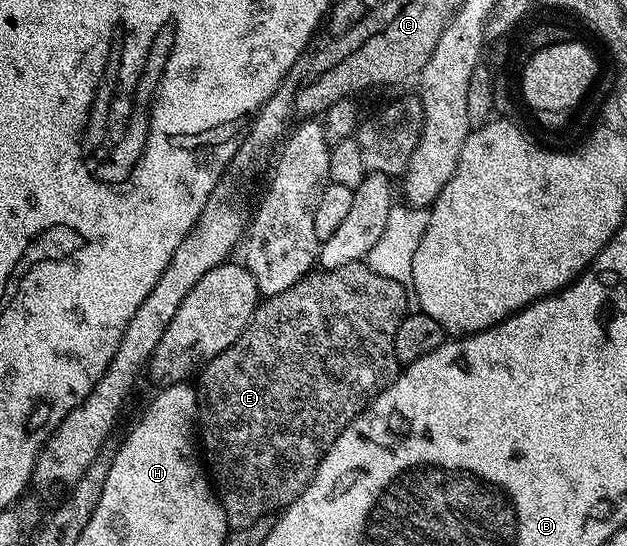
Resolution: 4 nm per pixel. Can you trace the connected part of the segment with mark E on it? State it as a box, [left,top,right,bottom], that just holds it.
[196,262,407,529]

